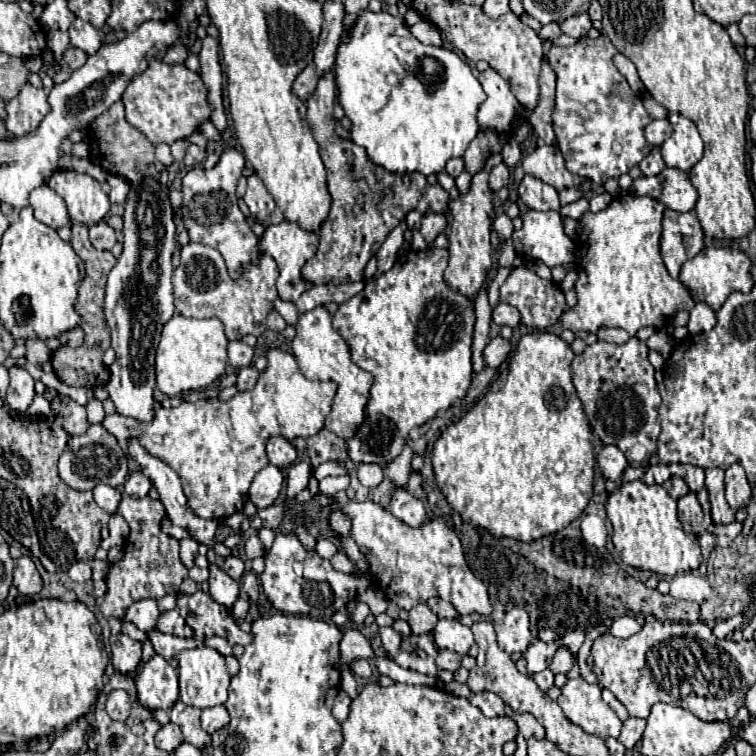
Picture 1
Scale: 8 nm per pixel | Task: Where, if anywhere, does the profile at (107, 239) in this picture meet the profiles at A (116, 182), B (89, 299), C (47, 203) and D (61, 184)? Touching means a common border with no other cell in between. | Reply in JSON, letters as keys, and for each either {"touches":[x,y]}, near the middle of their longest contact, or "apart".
{"A":"apart","B":{"touches":[92,244]},"C":"apart","D":{"touches":[96,222]}}

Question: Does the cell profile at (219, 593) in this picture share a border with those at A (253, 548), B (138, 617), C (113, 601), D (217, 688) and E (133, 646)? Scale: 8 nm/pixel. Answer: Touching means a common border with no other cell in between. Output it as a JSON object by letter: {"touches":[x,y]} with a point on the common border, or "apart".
{"A":"apart","B":"apart","C":{"touches":[208,575]},"D":"apart","E":"apart"}

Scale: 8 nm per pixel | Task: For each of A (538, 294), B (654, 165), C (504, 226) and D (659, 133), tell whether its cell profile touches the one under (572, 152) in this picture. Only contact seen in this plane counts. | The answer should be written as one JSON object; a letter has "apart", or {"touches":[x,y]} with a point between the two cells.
{"A":"apart","B":{"touches":[646,156]},"C":"apart","D":{"touches":[644,134]}}

